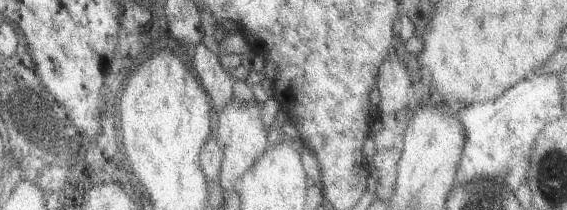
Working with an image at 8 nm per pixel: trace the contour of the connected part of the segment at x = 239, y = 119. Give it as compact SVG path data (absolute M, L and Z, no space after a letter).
M230 102L222 112L216 114L217 142L223 150L223 157L217 174L217 186L224 193L234 193L241 176L256 162L267 148L267 130L260 123L260 106L235 107Z

